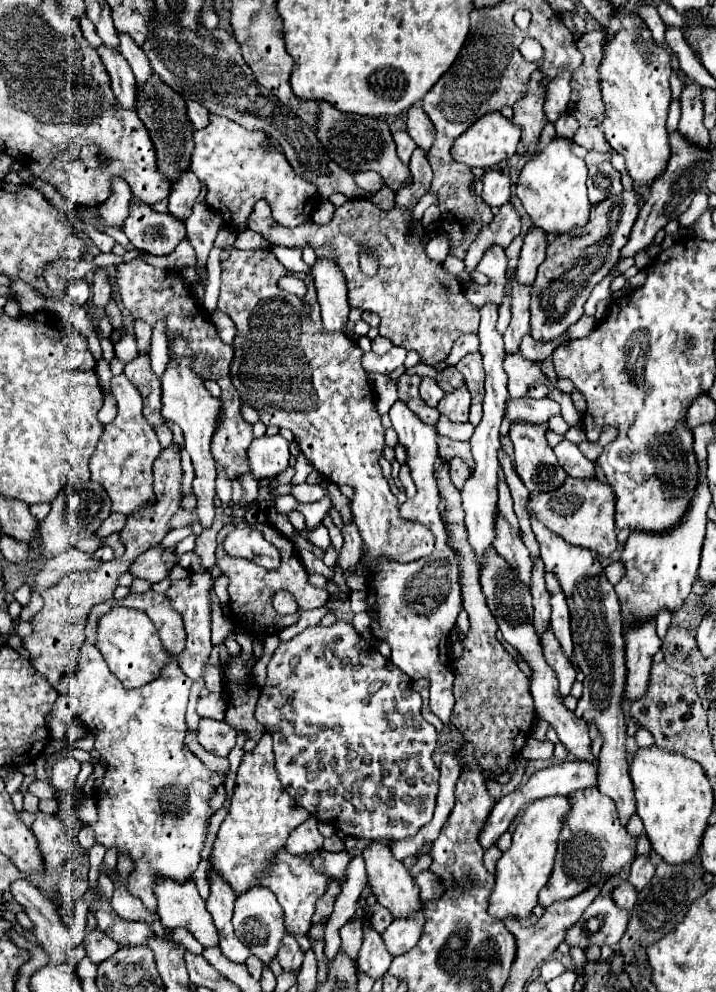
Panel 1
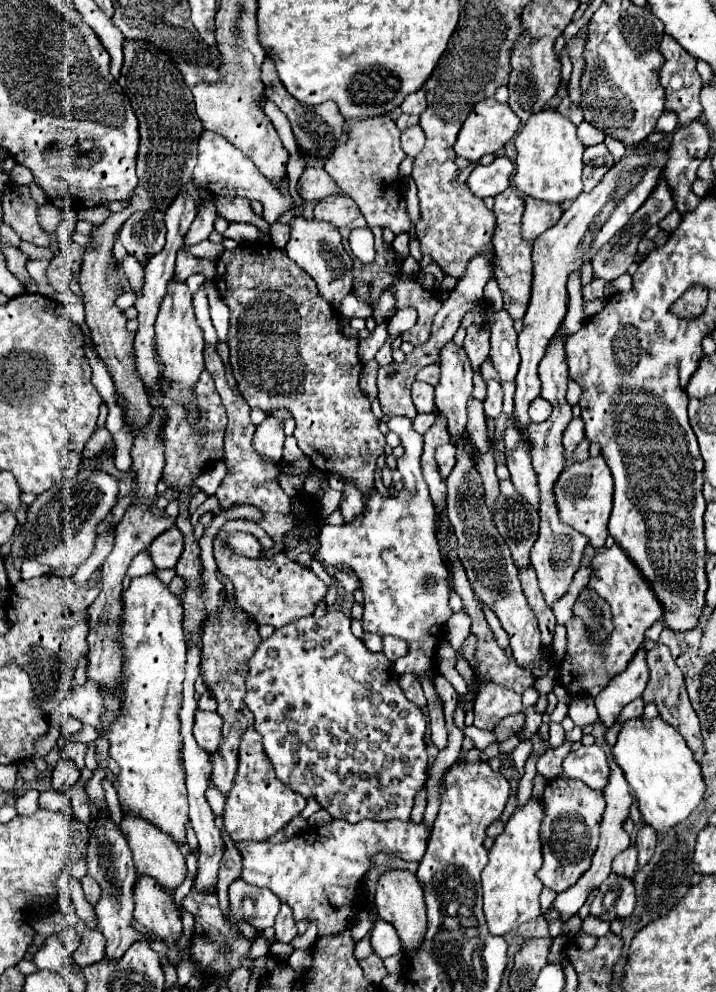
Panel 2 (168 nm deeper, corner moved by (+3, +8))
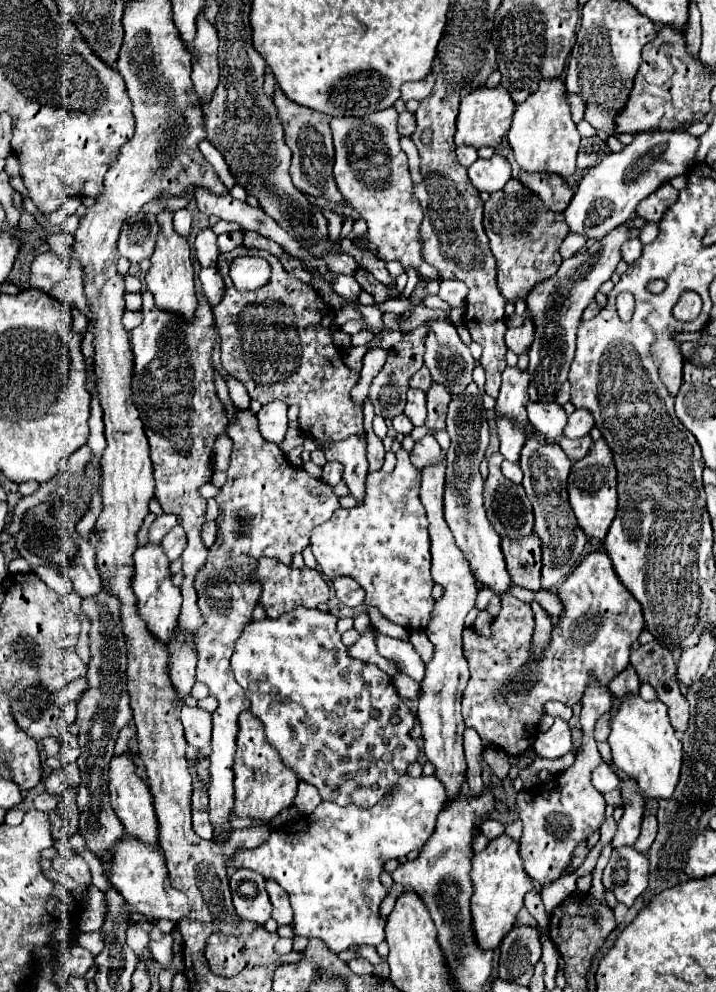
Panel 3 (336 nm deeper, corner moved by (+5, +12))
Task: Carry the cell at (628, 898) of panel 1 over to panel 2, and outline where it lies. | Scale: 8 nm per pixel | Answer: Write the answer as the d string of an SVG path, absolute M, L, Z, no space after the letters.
M628 847L626 851L622 851L614 859L614 863L612 863L612 873L622 875L622 877L628 877L628 879L634 879L636 869L638 869L638 863L636 863L636 847Z

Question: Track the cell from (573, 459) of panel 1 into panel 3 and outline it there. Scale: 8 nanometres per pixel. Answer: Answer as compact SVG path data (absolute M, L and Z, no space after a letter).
M576 409L570 417L568 417L568 425L564 429L564 435L570 439L580 439L584 435L590 433L590 429L594 427L594 419L590 415L590 411L586 409Z

